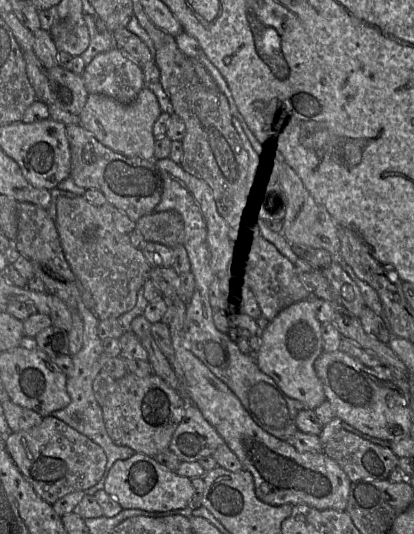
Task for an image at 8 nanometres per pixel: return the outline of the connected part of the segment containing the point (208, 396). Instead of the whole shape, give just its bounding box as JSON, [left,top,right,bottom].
[167,296,352,511]

